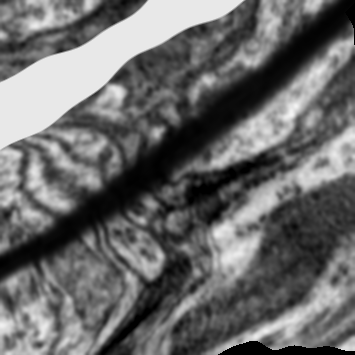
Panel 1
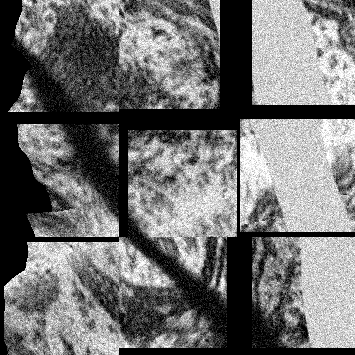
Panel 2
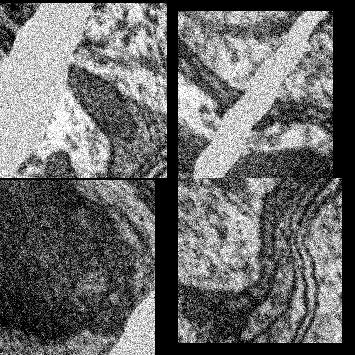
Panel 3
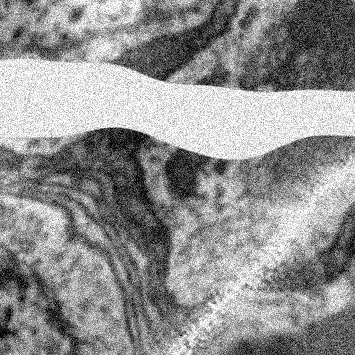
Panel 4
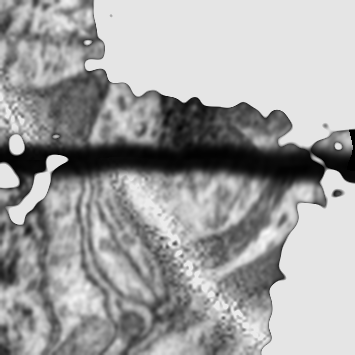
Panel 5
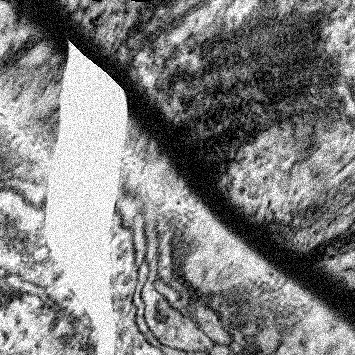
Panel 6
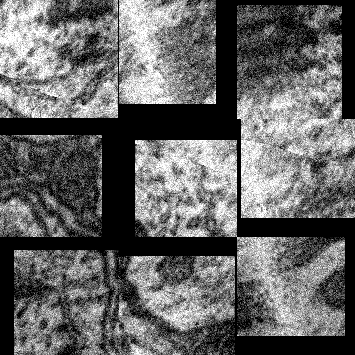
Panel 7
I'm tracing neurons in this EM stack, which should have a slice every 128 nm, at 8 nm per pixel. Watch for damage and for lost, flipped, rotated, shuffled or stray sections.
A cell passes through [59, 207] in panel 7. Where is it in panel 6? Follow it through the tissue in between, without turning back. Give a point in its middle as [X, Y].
[38, 194]

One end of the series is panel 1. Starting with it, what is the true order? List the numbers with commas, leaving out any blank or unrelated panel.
1, 4, 3, 5, 6, 7, 2

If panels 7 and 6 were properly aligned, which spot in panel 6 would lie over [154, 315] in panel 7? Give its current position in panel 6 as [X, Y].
[189, 284]

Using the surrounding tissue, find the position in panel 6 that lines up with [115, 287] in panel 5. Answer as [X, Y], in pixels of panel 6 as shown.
[179, 341]

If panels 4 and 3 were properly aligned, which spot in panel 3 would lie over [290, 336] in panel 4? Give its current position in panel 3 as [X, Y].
[328, 171]

